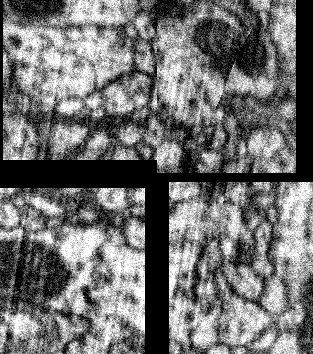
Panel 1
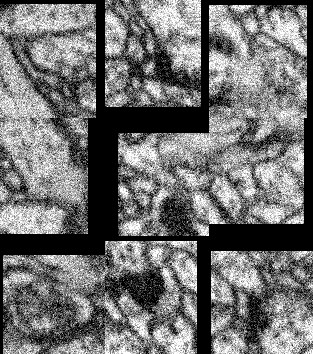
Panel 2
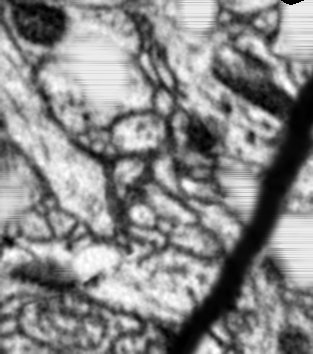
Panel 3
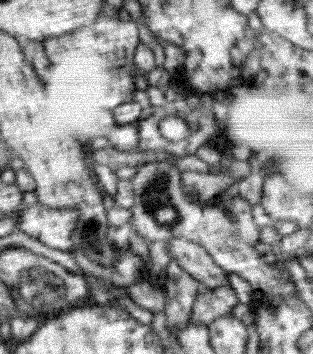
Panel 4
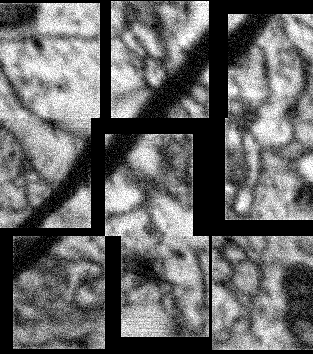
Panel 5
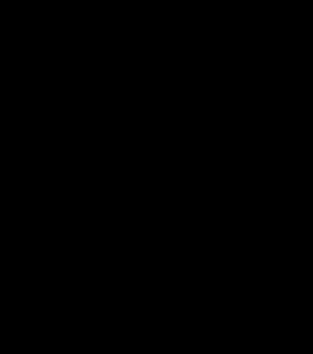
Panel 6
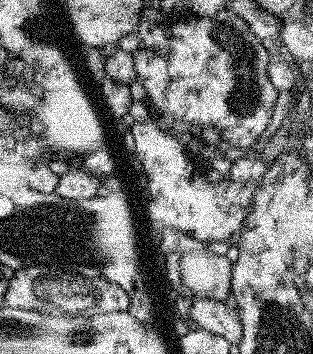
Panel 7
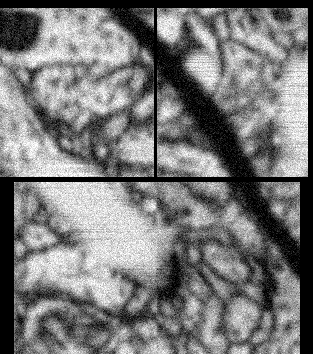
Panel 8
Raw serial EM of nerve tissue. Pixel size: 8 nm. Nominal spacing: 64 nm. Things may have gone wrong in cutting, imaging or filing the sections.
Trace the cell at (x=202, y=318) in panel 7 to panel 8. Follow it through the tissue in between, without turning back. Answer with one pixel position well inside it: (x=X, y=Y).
(x=228, y=262)

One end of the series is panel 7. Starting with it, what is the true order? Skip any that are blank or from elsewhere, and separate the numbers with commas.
7, 1, 5, 3, 8, 2, 4

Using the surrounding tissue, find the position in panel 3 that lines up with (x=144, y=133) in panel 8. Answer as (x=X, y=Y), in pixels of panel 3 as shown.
(x=161, y=179)

